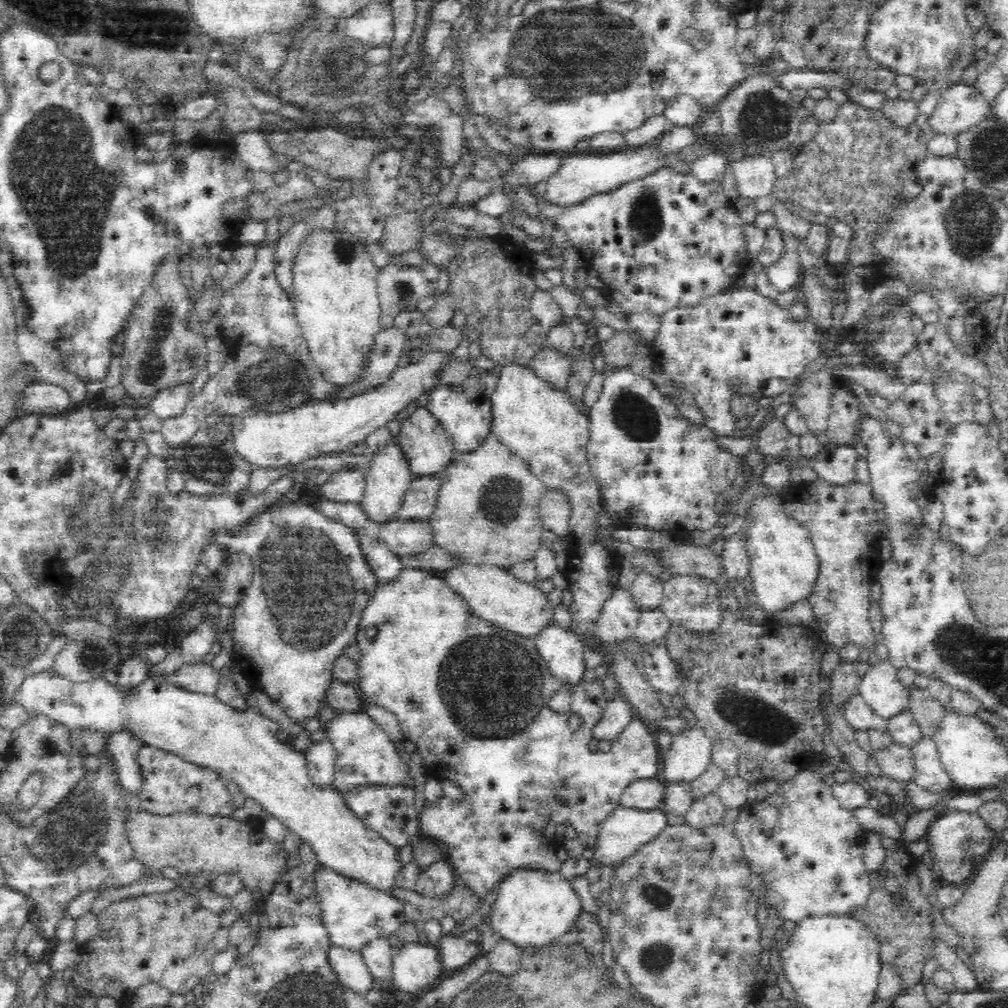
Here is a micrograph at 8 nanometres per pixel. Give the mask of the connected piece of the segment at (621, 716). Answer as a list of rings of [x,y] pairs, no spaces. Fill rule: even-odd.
[[[623,698],[607,700],[602,708],[602,717],[598,722],[598,727],[591,731],[591,738],[599,741],[606,739],[610,742],[611,738],[630,722],[630,717],[634,713],[632,705]]]

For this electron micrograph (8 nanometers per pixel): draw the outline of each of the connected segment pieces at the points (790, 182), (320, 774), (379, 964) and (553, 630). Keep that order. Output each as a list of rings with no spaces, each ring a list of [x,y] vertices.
[[[850,101],[838,104],[834,119],[818,126],[814,139],[798,148],[792,170],[777,180],[775,198],[791,201],[794,205],[815,213],[821,212],[827,217],[835,216],[850,225],[853,232],[847,246],[847,264],[850,267],[859,266],[868,257],[868,236],[872,232],[874,212],[882,208],[886,200],[890,200],[898,190],[904,192],[906,199],[918,194],[918,183],[914,183],[912,168],[916,160],[927,154],[926,144],[926,137],[914,124],[896,127],[892,122],[884,120],[876,109]]]
[[[327,738],[310,744],[302,752],[306,759],[309,777],[323,786],[330,786],[333,781],[337,753]]]
[[[373,937],[357,949],[366,967],[373,975],[376,983],[381,980],[388,980],[391,964],[392,948],[389,945],[389,937]]]
[[[550,618],[531,638],[540,658],[554,676],[568,682],[581,680],[584,648],[570,629],[562,628],[556,619]]]

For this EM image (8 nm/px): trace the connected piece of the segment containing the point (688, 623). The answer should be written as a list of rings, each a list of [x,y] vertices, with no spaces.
[[[696,575],[668,576],[663,579],[663,589],[664,595],[659,606],[672,623],[690,630],[710,630],[720,622],[719,591],[712,580]]]

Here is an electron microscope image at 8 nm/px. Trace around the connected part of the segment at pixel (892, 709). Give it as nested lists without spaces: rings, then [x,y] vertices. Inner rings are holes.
[[[888,659],[869,666],[866,672],[862,675],[860,682],[856,684],[856,692],[862,697],[866,706],[870,707],[870,710],[874,712],[874,715],[887,719],[890,716],[907,708],[907,689],[903,687],[896,678],[897,669],[895,669]]]

